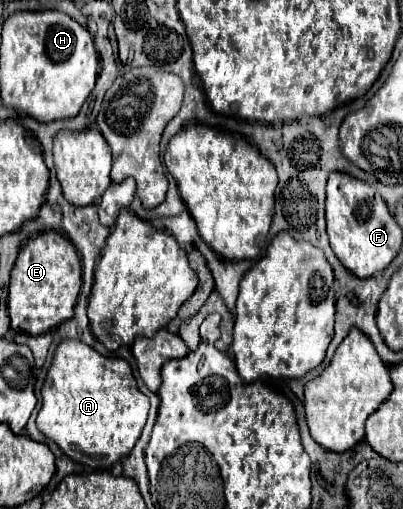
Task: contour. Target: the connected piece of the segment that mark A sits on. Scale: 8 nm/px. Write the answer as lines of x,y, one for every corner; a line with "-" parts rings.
63,339
41,387
43,405
37,429
55,441
67,457
93,469
107,469
127,457
141,437
149,413
149,399
137,389
125,359
103,357
81,339

